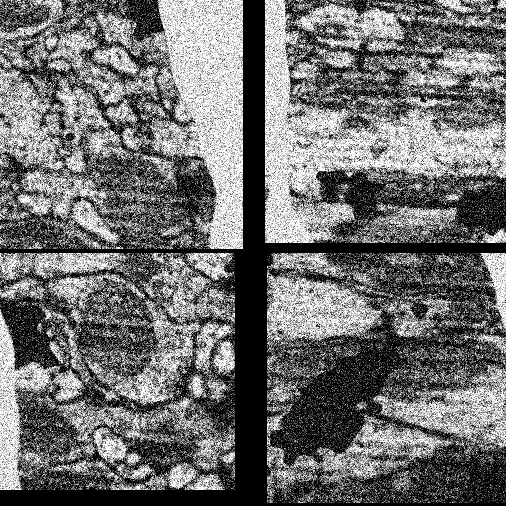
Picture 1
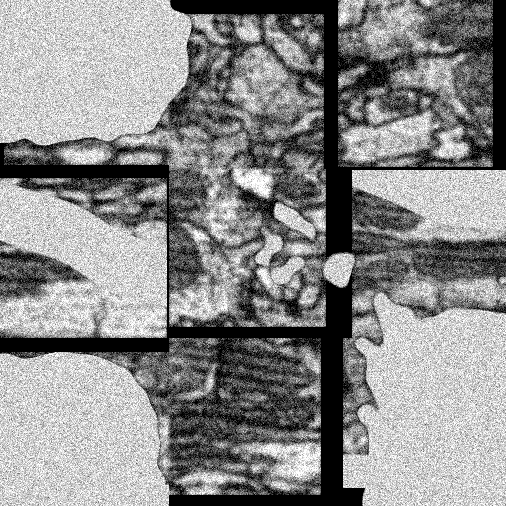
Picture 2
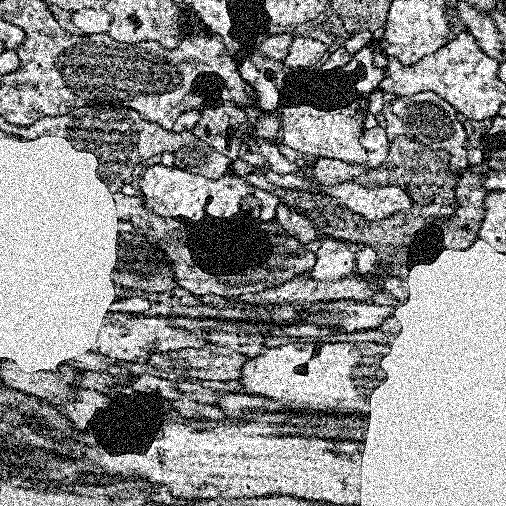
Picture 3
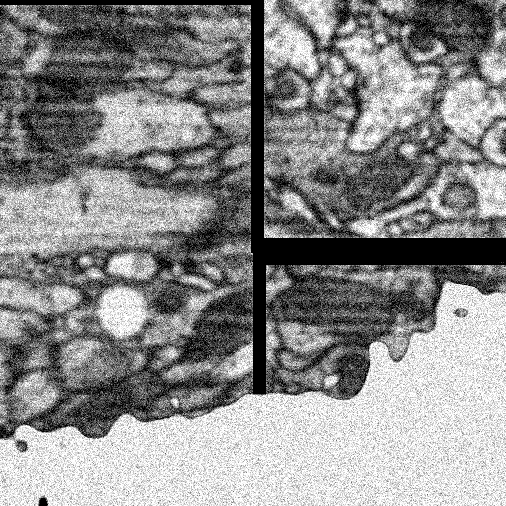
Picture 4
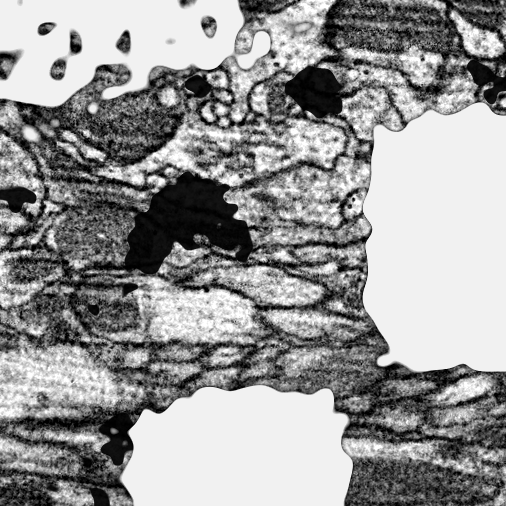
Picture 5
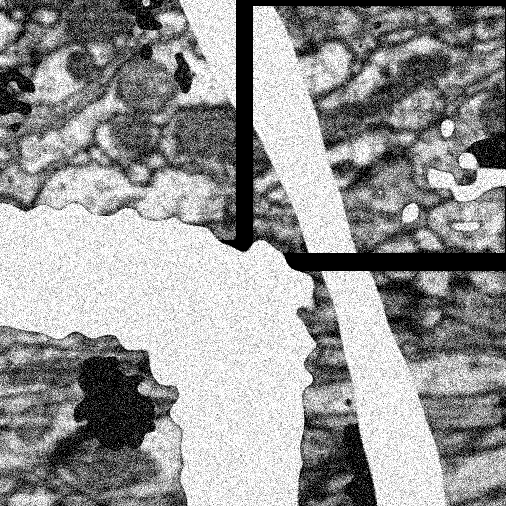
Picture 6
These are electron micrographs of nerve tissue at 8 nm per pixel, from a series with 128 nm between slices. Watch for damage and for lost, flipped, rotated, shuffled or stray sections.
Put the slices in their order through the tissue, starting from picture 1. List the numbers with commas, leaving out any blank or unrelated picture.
1, 2, 3, 4, 5, 6

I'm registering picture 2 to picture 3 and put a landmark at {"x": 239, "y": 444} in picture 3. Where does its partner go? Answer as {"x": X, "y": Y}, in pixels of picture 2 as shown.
{"x": 29, "y": 303}

